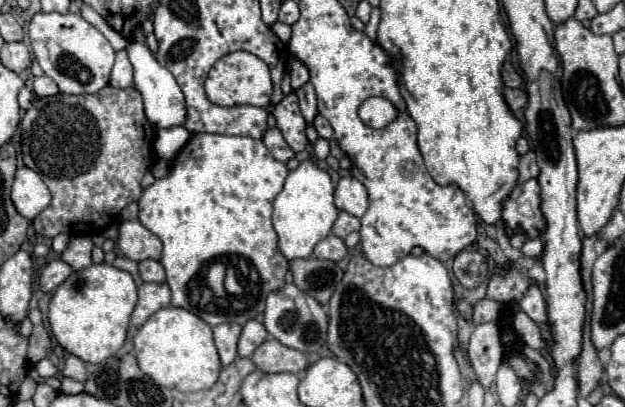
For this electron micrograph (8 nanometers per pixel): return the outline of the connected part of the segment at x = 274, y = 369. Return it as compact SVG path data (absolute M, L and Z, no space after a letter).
M267 339L263 345L259 345L251 355L251 361L265 373L301 373L307 367L307 357L303 351L285 347L275 339Z

